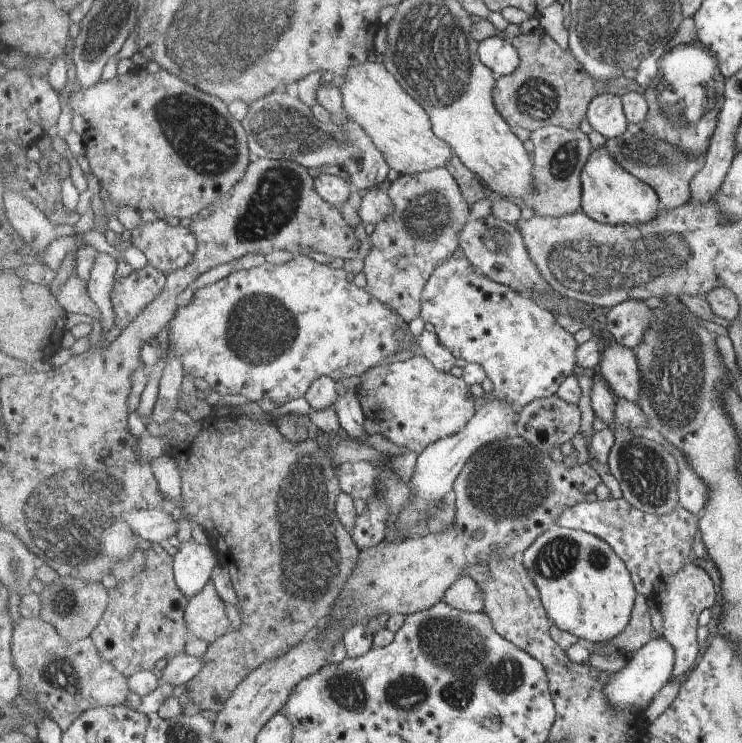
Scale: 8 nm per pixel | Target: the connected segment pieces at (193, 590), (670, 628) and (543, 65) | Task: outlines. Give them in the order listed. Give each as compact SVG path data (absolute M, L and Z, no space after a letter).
M191 538L180 545L174 556L174 575L177 586L188 599L200 594L211 580L218 554L213 554L213 545L205 546Z
M695 564L685 565L677 574L667 577L662 582L661 590L655 598L663 616L663 630L661 637L665 637L676 652L676 665L673 677L683 676L690 672L699 658L699 642L697 642L697 628L699 616L705 608L715 606L717 602L717 588L709 573Z
M541 28L524 34L520 33L511 40L511 44L519 52L521 64L513 74L498 77L494 91L496 107L505 120L508 120L513 128L520 126L531 132L549 125L557 125L571 130L578 129L584 117L587 118L588 108L597 96L595 93L596 80L593 80L593 77L585 72L584 66L575 58L571 50L562 50Z

